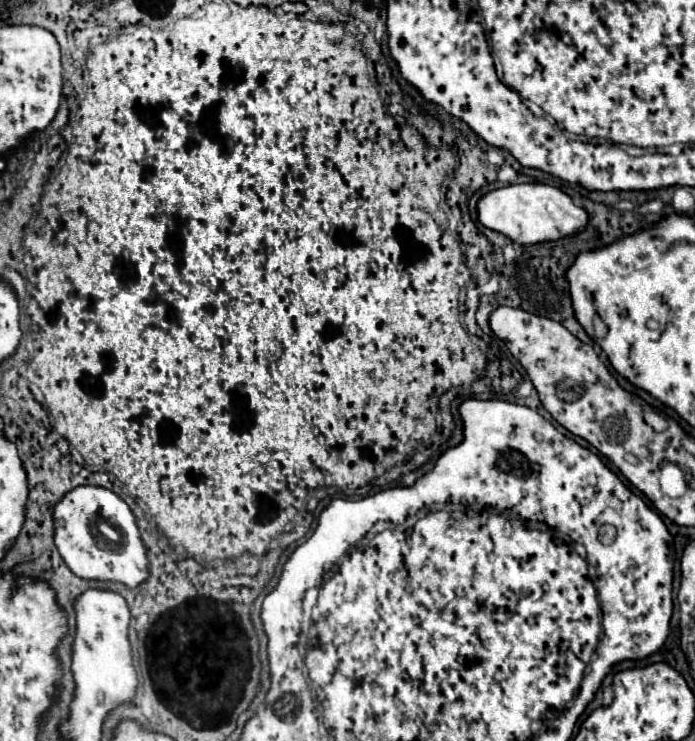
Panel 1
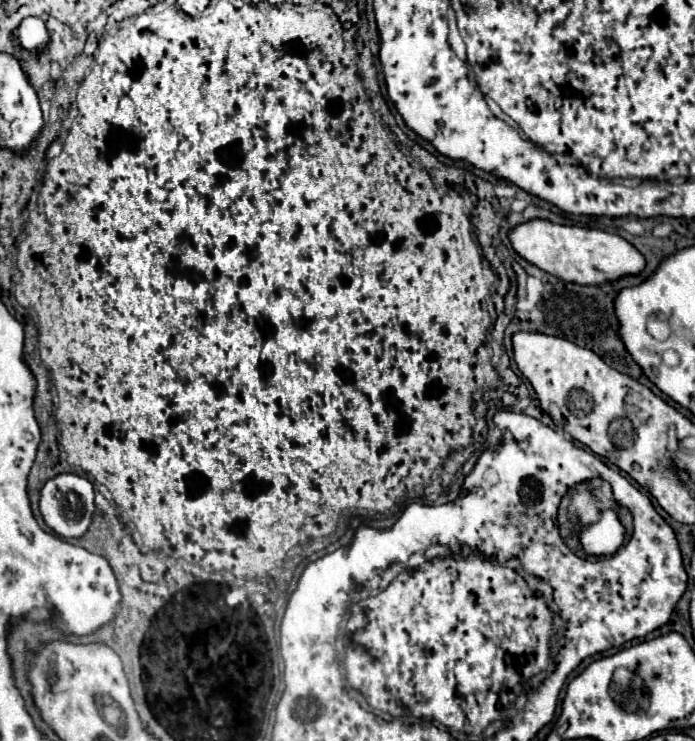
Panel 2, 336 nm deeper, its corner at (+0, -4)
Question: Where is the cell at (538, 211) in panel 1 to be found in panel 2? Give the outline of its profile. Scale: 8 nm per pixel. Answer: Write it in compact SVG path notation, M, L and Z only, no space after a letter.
M532 219L512 227L508 239L514 251L528 263L564 281L576 281L580 285L602 285L604 281L616 281L622 275L638 275L644 269L644 257L626 239L600 229Z

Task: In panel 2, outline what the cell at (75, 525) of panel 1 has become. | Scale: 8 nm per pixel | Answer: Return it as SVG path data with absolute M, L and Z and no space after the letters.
M64 473L64 475L58 475L58 477L50 479L42 487L42 491L40 491L40 513L46 521L46 525L56 535L66 537L66 539L82 537L82 535L86 535L86 531L92 525L92 517L94 517L94 511L96 511L94 497L96 497L94 487L86 477Z

